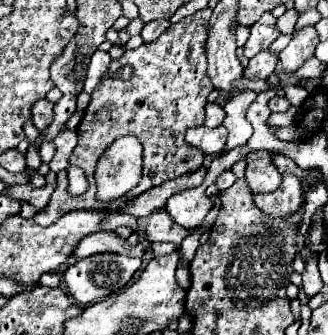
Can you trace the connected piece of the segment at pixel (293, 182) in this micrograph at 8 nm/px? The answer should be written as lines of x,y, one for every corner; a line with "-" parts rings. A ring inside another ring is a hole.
283,174
283,182
275,192
253,194
253,200
271,218
285,218
303,204
301,180
295,174

